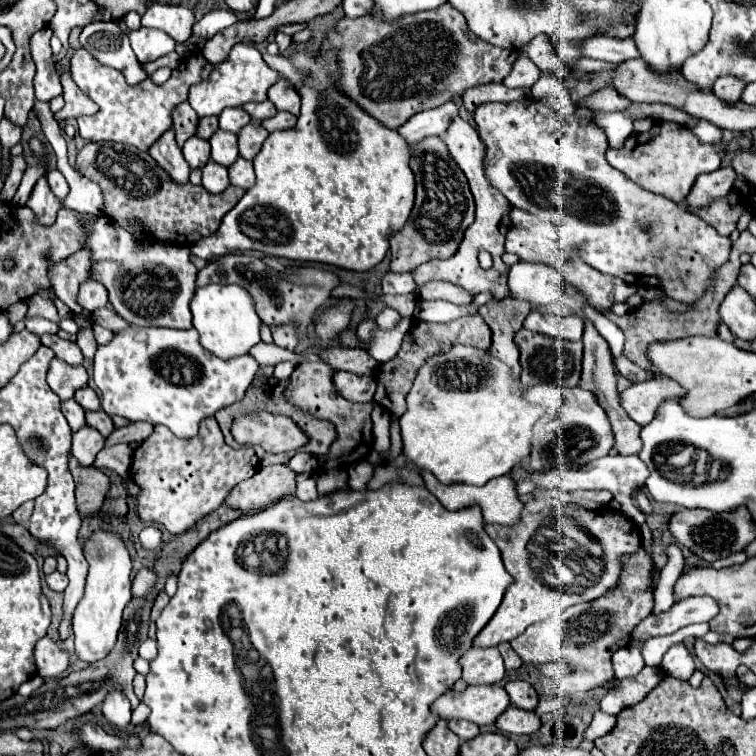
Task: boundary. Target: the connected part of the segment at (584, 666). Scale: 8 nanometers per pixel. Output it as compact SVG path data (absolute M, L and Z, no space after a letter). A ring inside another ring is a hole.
M640 546L634 554L622 556L622 572L620 580L614 588L610 588L602 598L592 602L574 604L560 620L548 618L528 626L518 638L510 640L512 650L530 664L544 664L544 662L564 662L570 666L580 668L582 672L594 676L596 684L604 684L614 676L612 672L612 654L624 646L628 646L628 636L638 622L642 622L654 606L652 598L652 558Z

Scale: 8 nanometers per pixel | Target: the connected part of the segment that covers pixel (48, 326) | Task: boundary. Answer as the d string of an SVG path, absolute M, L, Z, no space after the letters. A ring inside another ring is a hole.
M24 318L20 320L18 324L14 324L14 332L20 332L20 330L28 330L36 336L42 336L46 332L58 332L58 324L56 322L48 322L48 320L42 320L42 318Z

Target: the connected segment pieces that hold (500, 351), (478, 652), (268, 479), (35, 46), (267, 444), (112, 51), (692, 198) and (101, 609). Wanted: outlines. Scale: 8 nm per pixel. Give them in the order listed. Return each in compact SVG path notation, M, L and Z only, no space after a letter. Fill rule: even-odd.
M514 298L488 302L478 308L478 314L492 330L492 346L488 350L490 356L510 366L512 376L516 380L520 380L520 362L518 362L518 348L512 338L514 338L514 332L522 328L522 322L528 316L528 312L530 312L530 304Z
M470 648L458 664L462 666L462 680L466 684L496 684L504 676L504 664L498 648Z
M288 466L260 468L250 480L238 484L224 500L226 506L242 510L242 514L258 512L276 504L284 496L296 494L296 472Z
M48 26L34 32L30 38L32 60L36 64L34 90L36 90L36 98L44 102L50 102L54 96L62 94L60 74L54 68L54 56L50 50L50 38L52 38L52 30Z
M268 412L240 416L232 424L232 436L240 446L258 444L272 454L298 450L306 444L304 432L292 422L292 418Z
M92 22L84 26L80 34L80 44L100 64L122 70L128 84L136 84L146 78L146 72L134 56L128 33L120 32L114 22Z
M730 166L726 168L718 168L710 174L702 174L698 176L698 180L694 182L694 188L690 190L688 198L686 198L686 208L690 212L698 212L710 206L710 202L714 198L720 196L728 196L732 182L728 182L728 172L734 172Z
M98 530L90 536L90 540L84 546L84 556L90 564L90 572L86 578L84 598L76 606L76 612L72 618L72 630L76 638L74 650L78 660L92 664L106 658L116 644L116 636L122 624L122 612L126 604L130 602L132 562L120 536L104 532L104 530Z

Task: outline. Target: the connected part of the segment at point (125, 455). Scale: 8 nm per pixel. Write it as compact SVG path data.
M118 444L110 448L102 448L100 454L94 460L94 468L106 468L108 464L114 464L114 470L126 478L130 476L130 464L132 464L132 448L128 444Z

